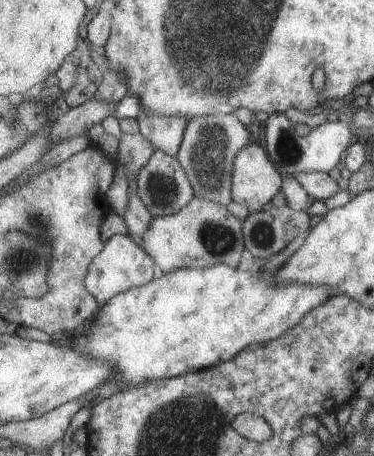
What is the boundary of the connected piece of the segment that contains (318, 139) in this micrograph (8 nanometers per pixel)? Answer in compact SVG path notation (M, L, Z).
M284 112L270 114L265 125L266 149L283 177L297 177L298 174L309 172L333 171L341 163L341 157L343 153L346 153L345 149L357 139L347 124L341 121L326 122L311 130L309 135L300 136L293 129L293 123L287 119Z

